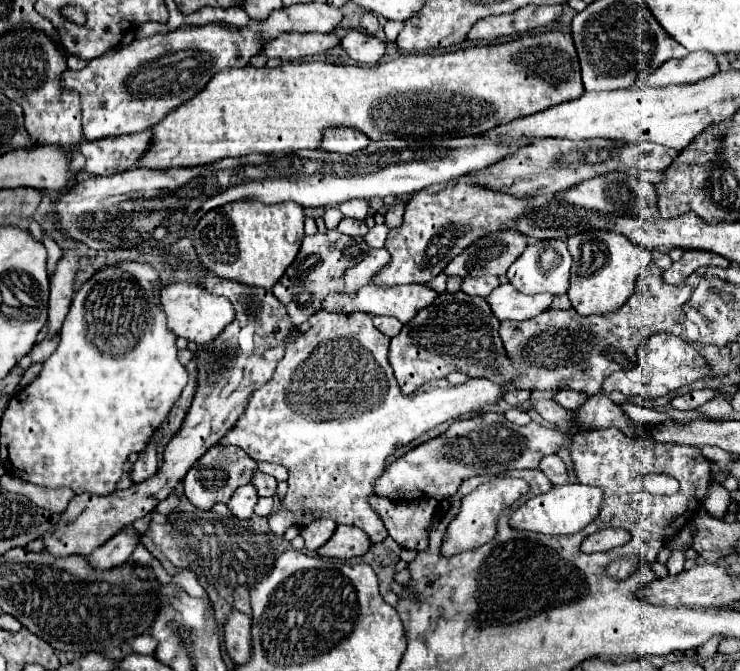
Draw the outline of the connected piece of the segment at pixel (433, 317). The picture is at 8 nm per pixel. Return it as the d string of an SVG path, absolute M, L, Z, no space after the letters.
M442 292L434 302L436 304L422 308L408 324L404 324L400 334L390 342L390 364L400 390L404 394L412 394L424 382L444 378L456 370L466 372L468 376L486 376L508 388L514 368L502 348L502 340L498 336L500 322L490 304L484 298L470 296L466 292Z

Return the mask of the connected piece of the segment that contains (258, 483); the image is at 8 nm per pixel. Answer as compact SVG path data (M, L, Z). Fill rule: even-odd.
M254 472L254 488L258 490L258 496L274 496L276 492L276 480L268 474L262 474L262 472Z

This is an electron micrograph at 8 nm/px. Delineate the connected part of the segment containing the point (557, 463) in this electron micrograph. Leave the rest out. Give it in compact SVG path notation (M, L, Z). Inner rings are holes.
M558 454L544 456L542 462L540 462L540 470L552 480L552 484L566 484L566 482L568 482L566 464L560 460Z

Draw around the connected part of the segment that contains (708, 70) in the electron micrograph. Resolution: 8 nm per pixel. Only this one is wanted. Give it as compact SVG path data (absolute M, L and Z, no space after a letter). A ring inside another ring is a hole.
M690 52L682 60L664 62L654 74L638 80L634 86L670 86L670 84L692 84L718 72L718 60L710 52Z

